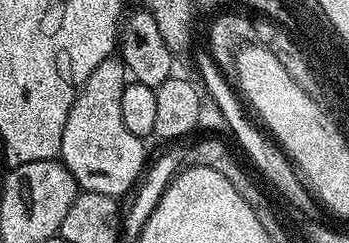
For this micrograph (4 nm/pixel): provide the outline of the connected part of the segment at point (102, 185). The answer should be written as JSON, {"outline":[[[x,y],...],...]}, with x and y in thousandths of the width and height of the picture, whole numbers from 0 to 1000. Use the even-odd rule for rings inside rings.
{"outline":[[[315,239],[284,255],[284,272],[272,272],[249,337],[238,337],[223,370],[215,420],[192,469],[169,654],[192,683],[192,700],[203,700],[235,790],[344,815],[407,737],[418,687],[418,580],[364,535],[344,457],[344,407],[352,403],[361,342],[364,300],[344,243]]]}

